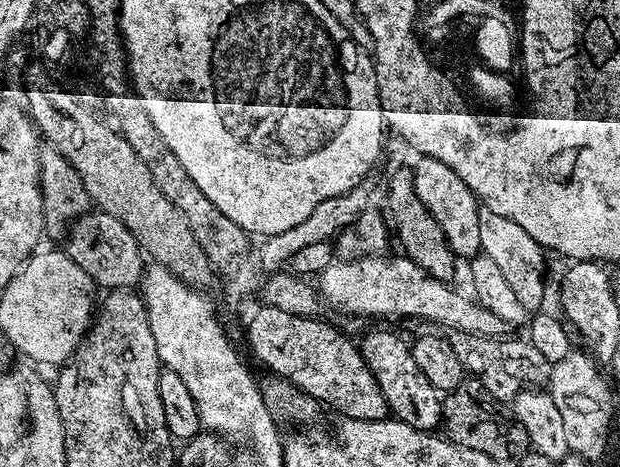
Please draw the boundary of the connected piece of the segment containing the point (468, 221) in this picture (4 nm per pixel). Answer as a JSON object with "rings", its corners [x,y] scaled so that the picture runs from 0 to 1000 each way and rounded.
{"rings":[[[692,332],[673,338],[673,343],[665,377],[668,405],[681,439],[687,439],[700,473],[706,473],[706,482],[716,493],[716,503],[734,546],[739,550],[766,548],[774,537],[774,499],[769,493],[774,484],[774,452],[768,420],[755,403],[752,388],[745,388],[745,379],[739,379],[739,370],[726,362],[726,353],[713,353],[713,345]]]}

